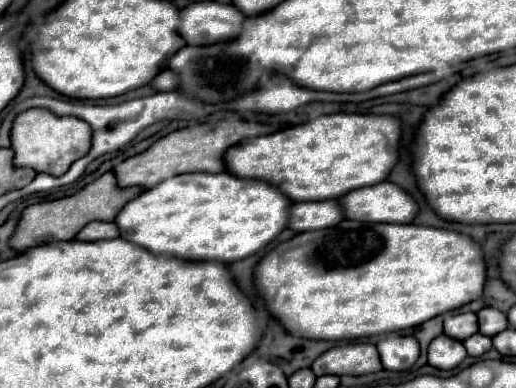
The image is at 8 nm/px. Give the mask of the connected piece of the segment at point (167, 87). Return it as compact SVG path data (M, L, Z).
M163 69L151 83L149 83L155 91L173 91L177 85L177 75L169 69Z

